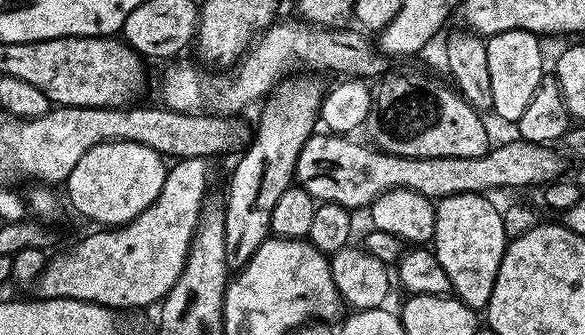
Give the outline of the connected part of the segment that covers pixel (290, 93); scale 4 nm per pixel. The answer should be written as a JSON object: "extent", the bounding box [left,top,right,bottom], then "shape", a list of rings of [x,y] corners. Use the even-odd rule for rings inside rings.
{"extent":[223,78,325,266],"shape":[[[285,78],[268,93],[260,112],[260,129],[257,132],[255,129],[228,180],[228,200],[223,201],[223,206],[229,265],[243,266],[258,246],[269,239],[272,230],[270,214],[274,214],[278,198],[282,198],[287,188],[293,187],[298,154],[309,136],[317,131],[325,89],[320,88],[316,81],[319,79],[296,79],[300,78]]]}

